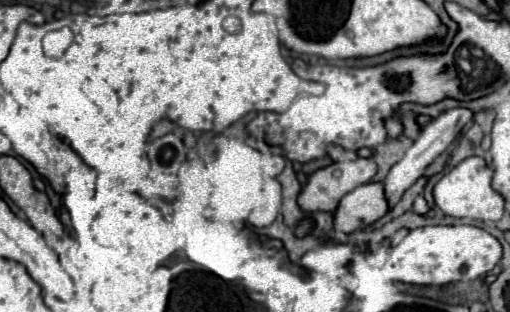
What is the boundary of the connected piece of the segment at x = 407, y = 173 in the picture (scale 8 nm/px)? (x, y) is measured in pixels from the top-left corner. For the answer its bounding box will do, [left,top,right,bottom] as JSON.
[384,107,474,205]

